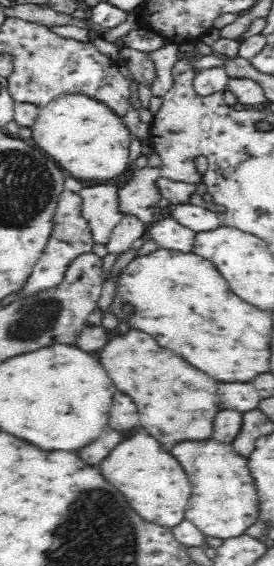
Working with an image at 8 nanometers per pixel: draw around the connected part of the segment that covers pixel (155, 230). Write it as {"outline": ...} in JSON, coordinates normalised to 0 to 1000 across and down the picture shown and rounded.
{"outline":[[[613,383],[573,389],[536,403],[536,415],[573,426],[573,435],[697,445],[715,426],[719,408]]]}

